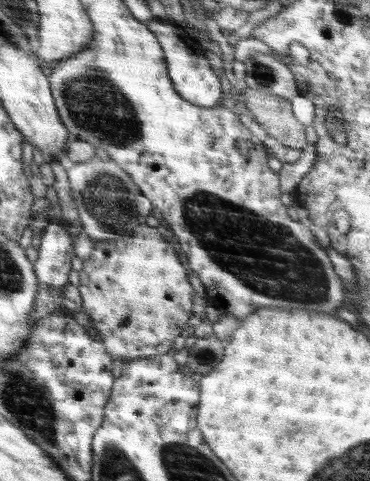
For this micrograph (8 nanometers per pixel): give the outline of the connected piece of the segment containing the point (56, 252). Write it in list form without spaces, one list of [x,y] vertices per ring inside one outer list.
[[[55,217],[41,234],[38,260],[33,262],[40,284],[62,290],[68,284],[74,284],[74,240],[66,230],[62,230],[60,220]]]

